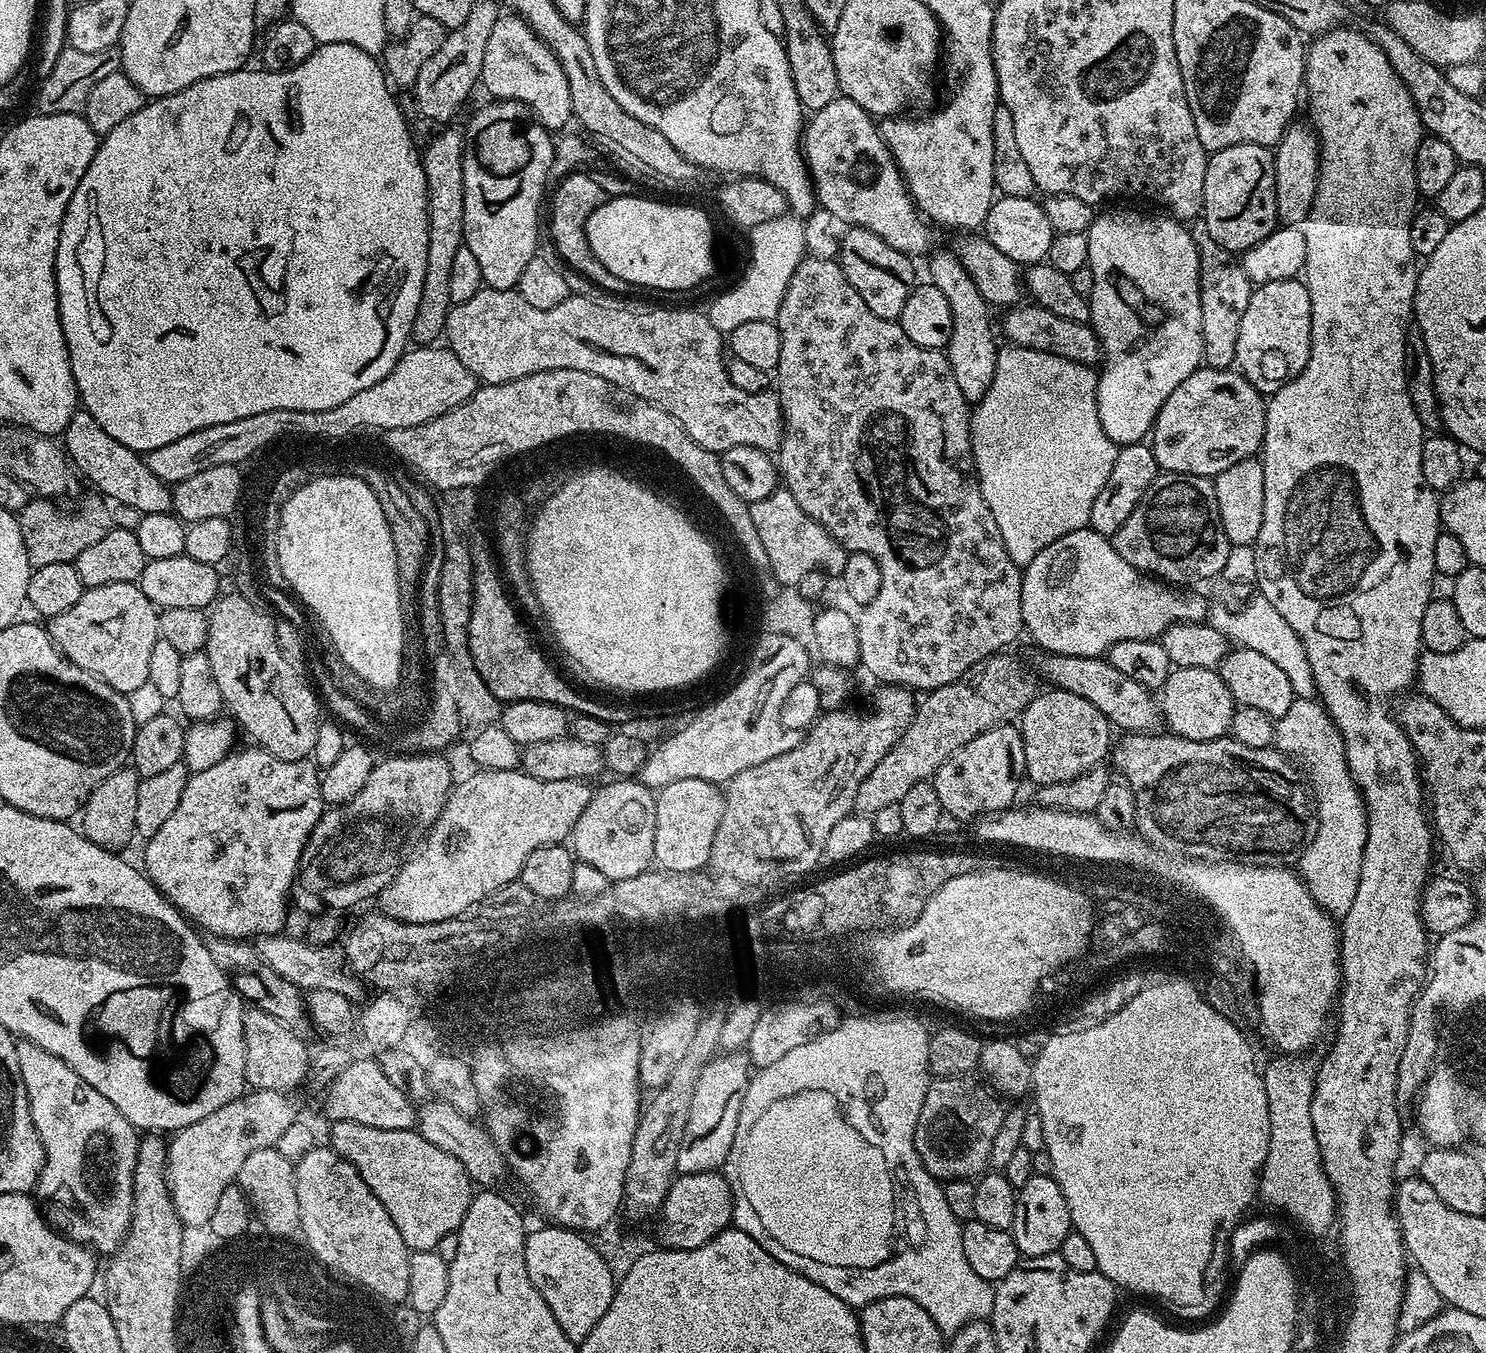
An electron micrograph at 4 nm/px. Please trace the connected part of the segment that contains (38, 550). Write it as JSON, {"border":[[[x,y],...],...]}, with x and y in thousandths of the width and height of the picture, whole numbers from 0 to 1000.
{"border":[[[22,368],[12,382],[14,387],[15,398],[17,402],[17,409],[20,412],[22,420],[34,418],[36,415],[44,415],[48,417],[69,395],[71,395],[76,387],[75,381],[73,379],[73,373],[69,369],[57,370],[52,378],[45,378],[40,375],[40,372],[32,368]]]}

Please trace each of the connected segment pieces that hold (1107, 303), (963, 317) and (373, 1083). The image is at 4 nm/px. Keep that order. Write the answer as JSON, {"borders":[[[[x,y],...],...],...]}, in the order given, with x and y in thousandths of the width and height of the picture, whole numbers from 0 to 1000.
{"borders":[[[[754,154],[737,160],[732,169],[732,198],[736,200],[736,214],[733,221],[734,237],[740,251],[742,268],[738,279],[739,310],[744,322],[752,330],[766,328],[775,320],[779,303],[808,271],[809,220],[808,220],[808,191],[801,171],[786,158],[769,160]]],[[[631,186],[624,195],[626,208],[637,217],[637,224],[639,225],[641,246],[638,251],[637,262],[639,268],[639,273],[642,273],[642,280],[645,282],[645,288],[651,295],[652,299],[656,300],[666,288],[666,282],[669,282],[669,273],[673,264],[670,257],[670,248],[668,246],[668,234],[666,225],[658,217],[658,211],[655,211],[655,205],[650,203],[645,188],[643,186]]],[[[243,782],[234,786],[219,805],[218,822],[221,829],[244,829],[244,832],[254,832],[254,835],[279,834],[281,817],[258,792],[252,785]]]]}

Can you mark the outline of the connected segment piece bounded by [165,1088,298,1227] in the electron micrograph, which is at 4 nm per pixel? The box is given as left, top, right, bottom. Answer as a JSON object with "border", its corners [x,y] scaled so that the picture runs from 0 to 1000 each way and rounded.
{"border":[[[169,805],[116,839],[113,846],[111,869],[122,904],[137,907],[140,905],[147,883],[158,873],[168,853],[185,848],[191,835],[200,829],[199,817],[195,812],[191,807]]]}

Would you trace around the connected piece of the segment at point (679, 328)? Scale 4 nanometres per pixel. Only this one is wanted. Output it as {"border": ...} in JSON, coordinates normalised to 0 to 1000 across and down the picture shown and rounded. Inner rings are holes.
{"border":[[[325,212],[322,217],[319,217],[319,220],[314,220],[314,223],[305,225],[301,228],[298,251],[300,252],[301,256],[303,257],[304,261],[308,265],[308,268],[311,268],[311,271],[314,271],[314,273],[316,273],[316,276],[319,276],[321,282],[326,284],[340,284],[341,282],[348,281],[352,278],[356,278],[360,275],[376,273],[376,272],[392,273],[394,276],[402,276],[402,279],[408,279],[408,282],[419,285],[421,288],[424,288],[427,291],[429,291],[432,294],[435,294],[437,297],[445,300],[445,303],[454,306],[454,309],[456,309],[456,312],[459,312],[462,321],[464,321],[464,324],[467,324],[467,327],[470,327],[470,330],[472,330],[475,333],[484,336],[491,333],[494,330],[507,330],[510,333],[520,336],[524,332],[526,324],[528,323],[528,307],[526,306],[524,293],[520,288],[515,288],[513,290],[497,288],[497,285],[494,285],[494,282],[491,282],[489,271],[488,249],[479,240],[476,232],[473,230],[468,231],[468,227],[466,226],[431,228],[424,228],[421,225],[423,225],[421,223],[415,224],[417,225],[406,225],[405,222],[400,222],[398,219],[388,219],[388,217],[384,217],[381,220],[381,223],[378,223],[378,225],[373,226],[371,229],[361,229],[360,226],[357,226],[357,223],[354,223],[354,220],[351,220],[351,217],[349,215],[332,214],[332,213]]]}

